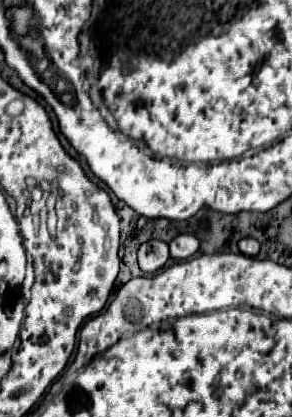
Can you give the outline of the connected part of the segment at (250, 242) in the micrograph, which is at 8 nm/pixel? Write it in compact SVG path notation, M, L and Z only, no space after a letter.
M242 238L238 242L238 248L244 256L256 256L260 252L260 244L254 240L254 238Z

